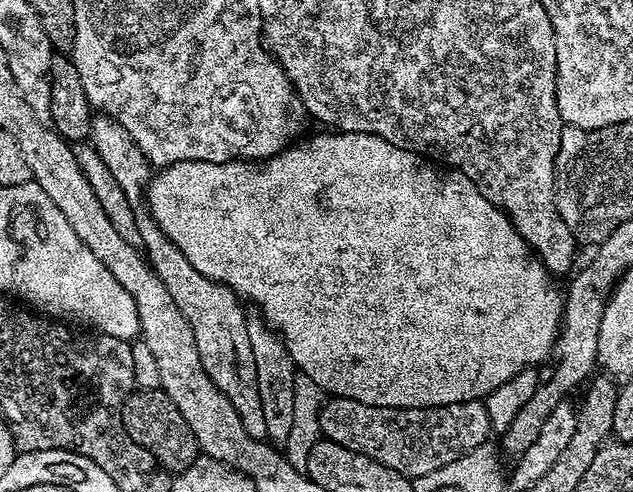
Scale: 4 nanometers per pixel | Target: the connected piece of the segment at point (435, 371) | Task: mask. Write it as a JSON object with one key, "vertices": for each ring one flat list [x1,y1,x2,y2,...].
{"vertices":[[339,131,320,132,324,133,310,138,309,141,301,140,299,143,289,144,287,149,259,161,227,161,226,163,183,161,182,163,163,166,157,172,160,174,157,177,155,174,146,186,146,201,148,197,146,208,152,214,153,219,156,220,156,226,170,238,174,247,178,247,178,251,182,251,182,255,186,255,186,259,190,259,194,271,202,271,202,275,206,275,206,279,214,279,218,283,222,283,232,289,237,297,245,302,253,301,261,309,257,310,262,314,264,320,280,334,286,351,290,351,290,359,294,359,297,370,310,379,314,379,316,386,325,394,345,397,346,399,358,399,358,403,370,403,370,407,398,407,399,409,442,407,450,403,481,400,498,387,502,387,510,379,514,379,514,375,518,375,522,370,543,366,551,358,556,336,560,333,560,323,564,320,564,298,561,290,556,290,548,282,550,280,548,270,545,269,540,258,535,256,532,250,528,248,528,244,522,239,522,235,518,235,518,231,512,225,512,220,498,206,490,203,490,199,486,199,486,195,482,195,482,191,478,191,478,187,474,187,474,183,470,183,470,179,466,179,466,175,457,173,455,169,437,167,429,158,419,153,406,151,402,147,394,147,394,143,386,143,386,139,382,139,378,135,342,133]]}

